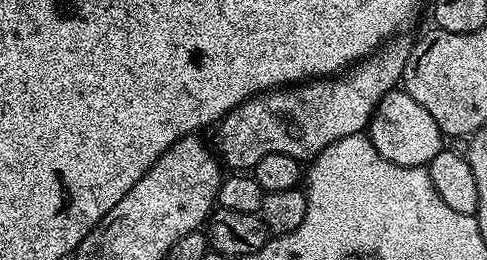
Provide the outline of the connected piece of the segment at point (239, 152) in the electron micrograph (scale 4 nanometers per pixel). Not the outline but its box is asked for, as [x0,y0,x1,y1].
[214,35,409,171]

